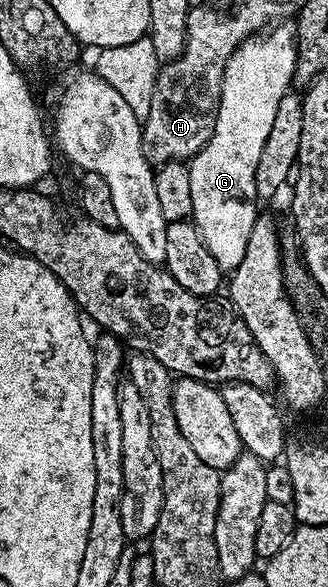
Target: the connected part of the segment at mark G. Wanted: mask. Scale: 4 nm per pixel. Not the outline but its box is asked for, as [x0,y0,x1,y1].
[189,23,297,271]

